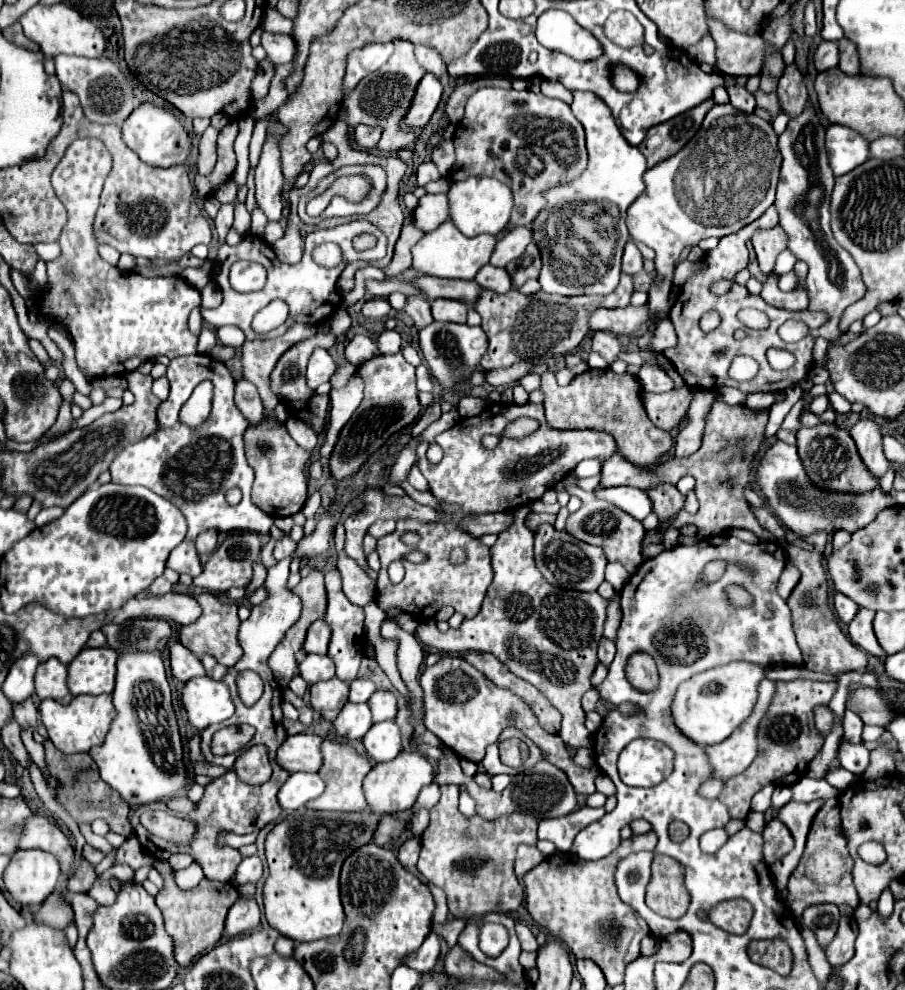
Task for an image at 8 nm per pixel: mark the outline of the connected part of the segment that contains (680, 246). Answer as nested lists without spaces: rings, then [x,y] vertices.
[[[714,104],[702,122],[702,128],[688,142],[688,146],[684,146],[676,156],[644,172],[646,188],[628,208],[626,226],[634,240],[650,246],[656,252],[656,272],[662,282],[652,282],[650,290],[662,294],[670,292],[674,268],[686,246],[694,246],[704,238],[722,238],[726,234],[734,234],[760,218],[772,206],[780,174],[780,152],[776,140],[778,136],[774,134],[770,122],[754,114],[744,114],[732,104]]]

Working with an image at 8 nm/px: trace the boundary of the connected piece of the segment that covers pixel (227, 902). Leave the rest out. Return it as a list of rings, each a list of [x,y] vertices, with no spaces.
[[[154,862],[154,868],[164,874],[164,890],[158,892],[156,896],[156,904],[164,914],[164,922],[166,922],[166,930],[168,934],[174,938],[176,942],[176,962],[180,966],[190,966],[196,958],[200,958],[204,952],[212,950],[220,938],[222,938],[222,928],[224,928],[224,918],[228,914],[228,908],[236,902],[238,892],[236,888],[230,884],[230,890],[224,894],[222,892],[222,884],[220,882],[212,882],[212,880],[202,880],[196,888],[192,890],[180,890],[174,880],[172,880],[172,868],[168,862]]]

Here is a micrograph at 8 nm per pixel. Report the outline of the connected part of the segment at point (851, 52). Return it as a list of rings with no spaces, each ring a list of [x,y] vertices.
[[[846,38],[838,40],[838,50],[840,50],[840,62],[838,68],[848,74],[848,76],[856,76],[860,72],[858,66],[858,56],[856,56],[856,44],[848,42]]]

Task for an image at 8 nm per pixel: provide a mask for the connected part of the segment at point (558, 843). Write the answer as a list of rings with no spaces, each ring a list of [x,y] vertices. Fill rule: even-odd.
[[[580,808],[570,812],[568,816],[562,818],[552,818],[552,820],[542,820],[538,826],[538,838],[540,840],[550,840],[560,852],[568,852],[574,836],[588,824],[600,820],[604,816],[604,808]]]

